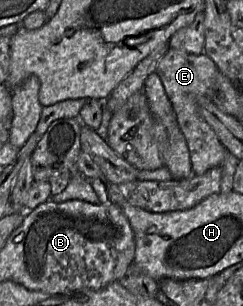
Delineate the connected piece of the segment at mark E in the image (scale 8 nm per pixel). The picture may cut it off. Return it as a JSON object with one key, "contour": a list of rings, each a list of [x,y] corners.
{"contour":[[[168,47],[157,63],[155,73],[163,84],[178,126],[185,137],[190,153],[192,175],[201,176],[210,169],[220,166],[227,151],[212,128],[201,117],[196,103],[198,96],[207,95],[211,99],[211,92],[219,73],[214,62],[204,53],[194,55]]]}

